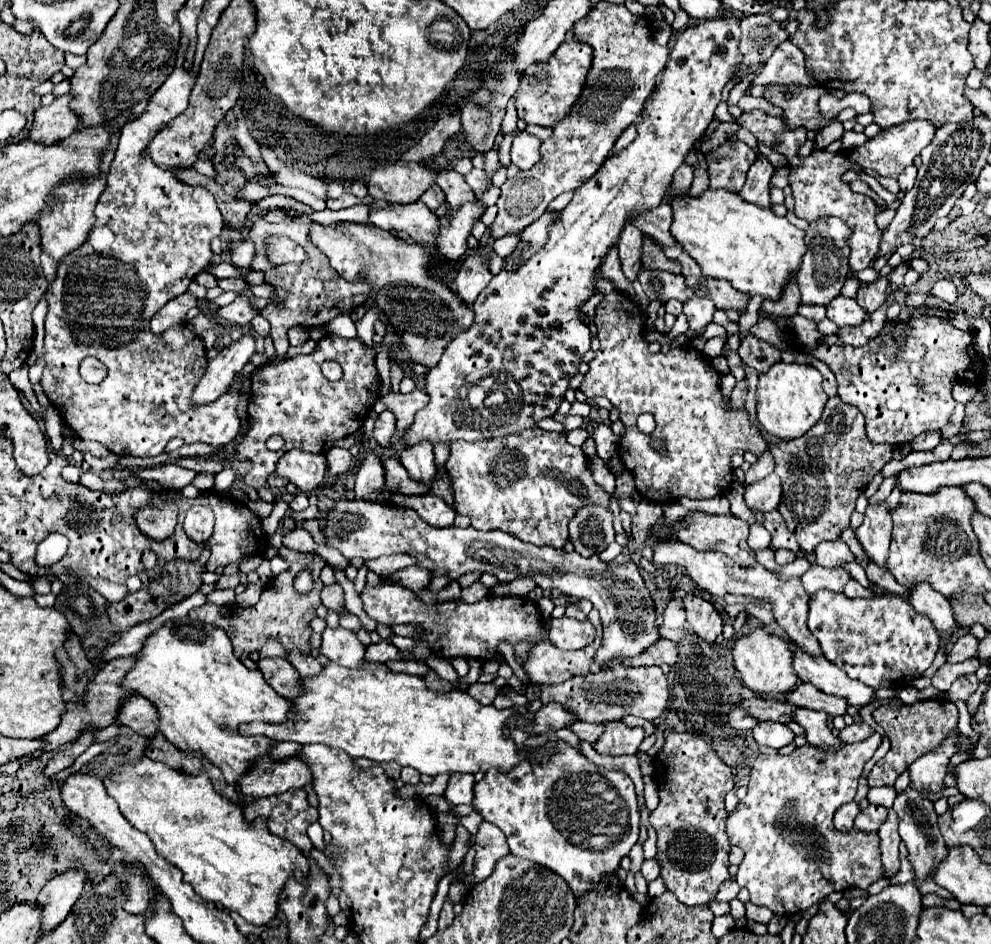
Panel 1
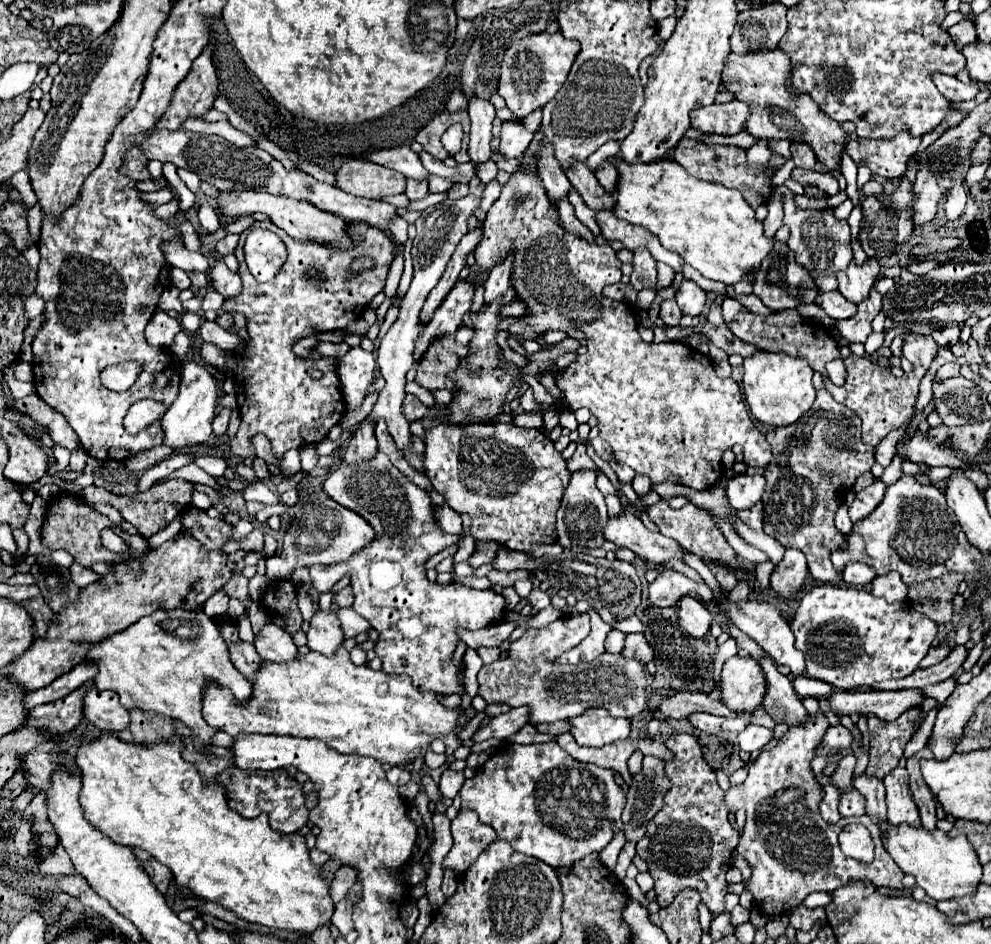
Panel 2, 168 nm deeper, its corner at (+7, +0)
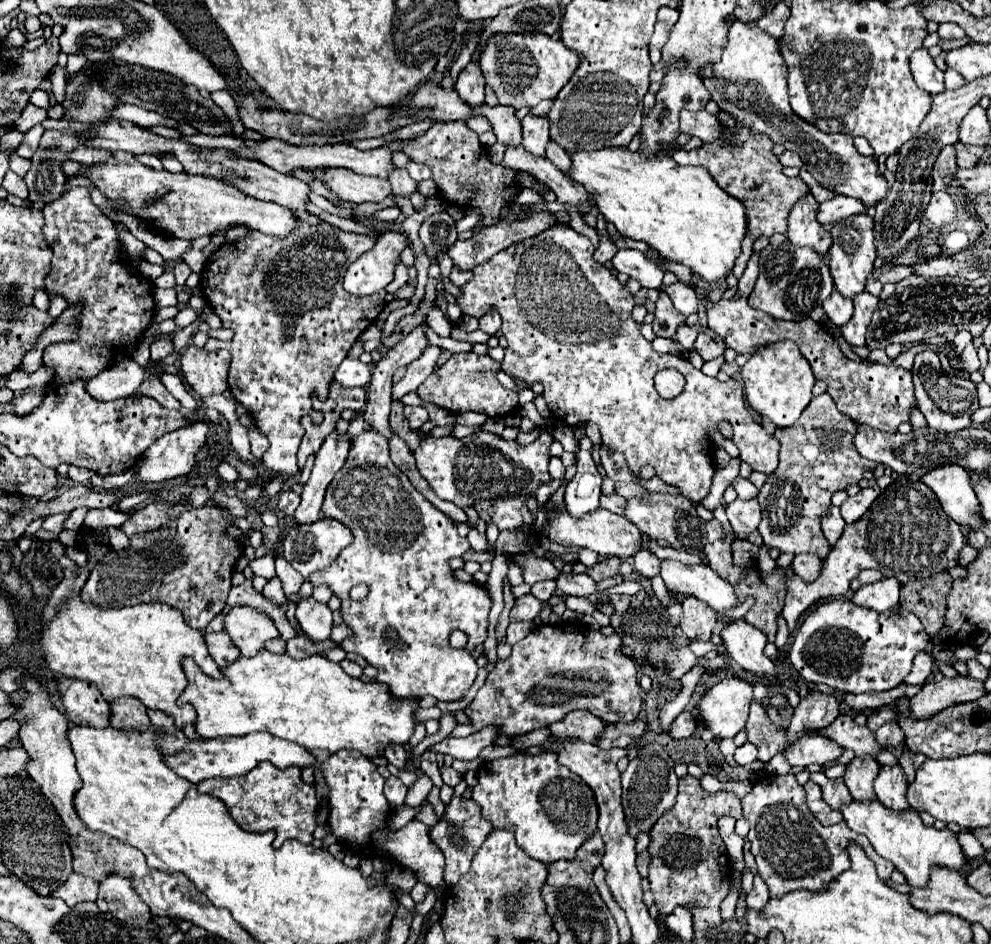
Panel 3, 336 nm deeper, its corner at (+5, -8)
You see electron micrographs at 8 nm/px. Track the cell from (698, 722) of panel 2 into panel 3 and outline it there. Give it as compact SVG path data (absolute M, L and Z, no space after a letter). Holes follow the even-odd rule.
M682 712L670 724L670 728L668 728L666 734L670 738L674 738L674 740L680 740L680 738L690 738L692 732L694 732L694 716L690 712Z

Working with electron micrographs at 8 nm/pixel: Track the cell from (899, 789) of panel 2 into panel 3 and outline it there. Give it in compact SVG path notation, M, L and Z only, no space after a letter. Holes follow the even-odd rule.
M900 764L880 766L880 772L874 780L874 792L884 806L892 810L908 810L906 788L908 788L908 782Z

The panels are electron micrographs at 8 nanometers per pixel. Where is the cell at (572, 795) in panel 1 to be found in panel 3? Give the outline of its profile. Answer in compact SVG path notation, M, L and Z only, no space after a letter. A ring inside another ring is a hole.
M542 752L536 756L516 754L482 762L472 800L482 806L482 816L490 820L494 828L514 830L516 844L544 864L562 858L572 860L584 840L598 830L598 806L592 790L568 768L560 766L554 752Z

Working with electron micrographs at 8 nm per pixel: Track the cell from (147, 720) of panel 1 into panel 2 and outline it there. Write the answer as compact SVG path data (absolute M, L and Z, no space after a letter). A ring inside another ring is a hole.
M96 686L90 688L84 698L84 716L88 722L108 732L126 730L130 724L130 714L118 702L118 694L110 690L102 692Z

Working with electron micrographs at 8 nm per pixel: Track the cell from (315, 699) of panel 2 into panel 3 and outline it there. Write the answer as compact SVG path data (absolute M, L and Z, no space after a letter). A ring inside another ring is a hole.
M260 650L252 658L240 656L240 660L234 660L228 668L220 668L222 678L206 676L204 672L200 672L198 664L188 656L182 662L182 668L188 678L188 688L182 692L180 700L194 706L194 728L202 738L244 736L248 732L264 730L278 738L296 742L304 748L326 748L330 752L348 748L358 750L364 756L378 756L378 752L384 750L390 742L408 742L416 726L412 710L418 708L418 700L398 700L388 692L386 684L350 678L340 668L340 664L334 664L320 654L312 654L304 660L294 660L288 654L272 654L268 650Z

